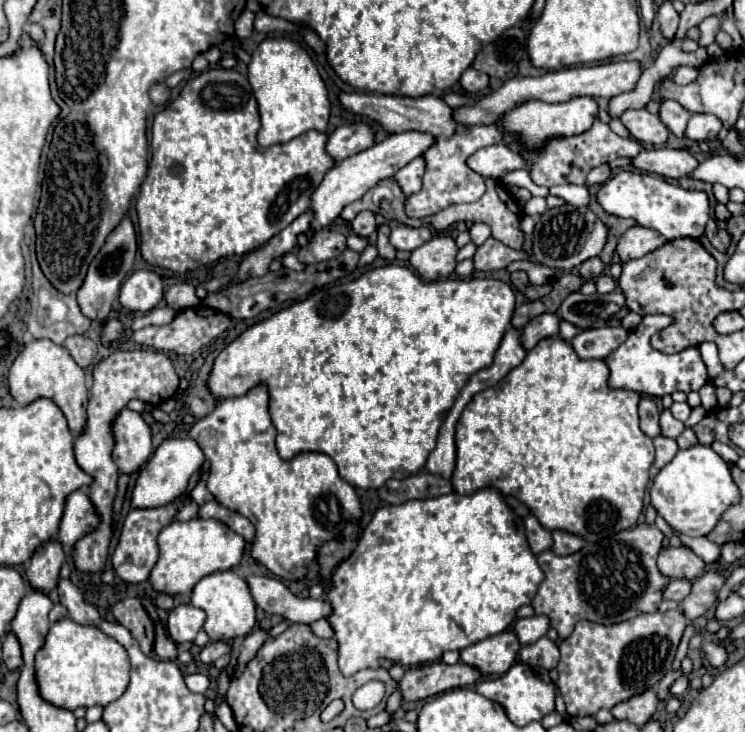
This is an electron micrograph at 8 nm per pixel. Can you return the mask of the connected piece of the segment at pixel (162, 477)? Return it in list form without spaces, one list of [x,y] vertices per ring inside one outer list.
[[[190,437],[166,439],[150,457],[150,461],[140,469],[140,475],[130,493],[130,507],[150,509],[150,507],[162,507],[162,505],[172,503],[178,495],[186,491],[192,473],[198,471],[202,463],[204,463],[204,453],[194,439]]]

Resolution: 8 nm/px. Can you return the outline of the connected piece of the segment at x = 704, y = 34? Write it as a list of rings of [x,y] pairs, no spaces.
[[[708,17],[706,21],[702,21],[702,23],[698,25],[698,31],[700,31],[698,45],[700,45],[700,47],[708,47],[710,43],[714,43],[718,29],[720,29],[720,21],[718,21],[718,17]]]

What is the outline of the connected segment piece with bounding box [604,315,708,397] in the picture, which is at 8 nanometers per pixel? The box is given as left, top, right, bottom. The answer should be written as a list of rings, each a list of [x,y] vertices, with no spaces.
[[[646,315],[640,321],[640,325],[630,331],[628,339],[604,359],[610,369],[610,377],[608,377],[610,389],[626,389],[626,391],[642,393],[642,395],[662,397],[662,395],[674,393],[674,391],[684,391],[684,393],[688,393],[692,389],[698,391],[708,381],[706,365],[698,353],[698,347],[690,347],[690,349],[684,349],[682,353],[674,353],[674,355],[664,355],[664,353],[652,349],[650,337],[670,323],[672,323],[672,319],[668,315]]]

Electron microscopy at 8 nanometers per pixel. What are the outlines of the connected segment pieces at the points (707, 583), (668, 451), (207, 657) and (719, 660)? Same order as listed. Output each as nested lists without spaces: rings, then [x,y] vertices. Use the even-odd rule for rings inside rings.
[[[706,571],[702,577],[692,581],[692,591],[690,595],[680,603],[682,613],[686,619],[694,621],[698,619],[706,609],[716,605],[716,595],[724,585],[724,577],[720,571]]]
[[[658,435],[654,439],[654,447],[656,447],[656,469],[662,469],[666,463],[670,463],[674,459],[674,455],[678,453],[678,443],[676,439],[668,439],[668,437],[662,437]]]
[[[216,641],[216,643],[208,643],[202,651],[200,651],[200,661],[202,663],[214,663],[218,657],[222,657],[224,653],[230,653],[230,645]]]
[[[704,643],[704,645],[702,645],[702,651],[704,651],[706,659],[708,659],[714,667],[722,667],[722,665],[728,661],[728,651],[726,651],[726,647],[722,647],[722,645]]]

